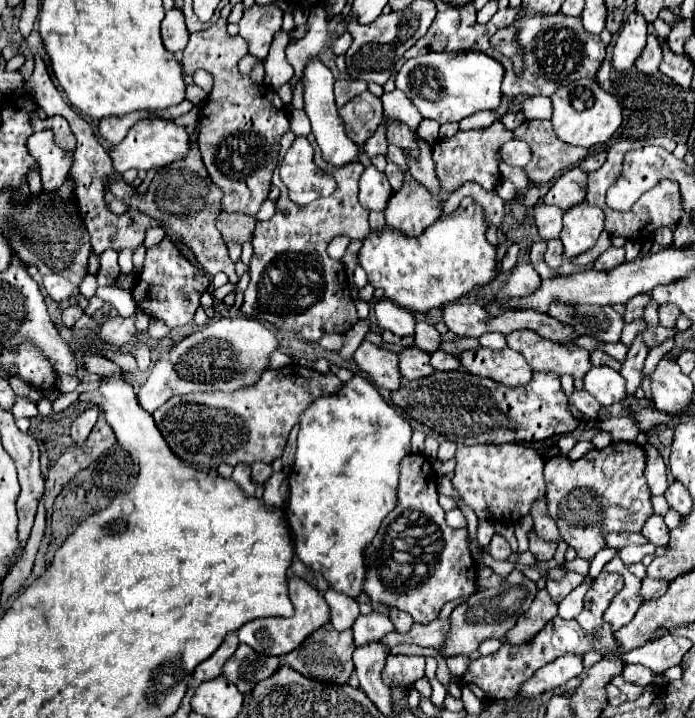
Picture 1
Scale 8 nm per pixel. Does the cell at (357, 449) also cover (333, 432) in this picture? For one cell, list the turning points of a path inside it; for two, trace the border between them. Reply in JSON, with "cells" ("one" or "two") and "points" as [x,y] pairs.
{"cells":"one","points":[[342,445]]}

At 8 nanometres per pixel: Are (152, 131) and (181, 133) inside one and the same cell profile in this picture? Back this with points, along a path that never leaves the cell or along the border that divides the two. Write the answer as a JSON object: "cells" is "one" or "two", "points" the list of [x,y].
{"cells":"one","points":[[167,133]]}

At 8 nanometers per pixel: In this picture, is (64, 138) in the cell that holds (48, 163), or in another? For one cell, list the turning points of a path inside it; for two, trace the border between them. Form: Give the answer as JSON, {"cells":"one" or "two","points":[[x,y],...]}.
{"cells":"two","points":[[34,132],[51,131],[52,135],[54,136],[56,147],[61,148],[62,153],[72,153]]}

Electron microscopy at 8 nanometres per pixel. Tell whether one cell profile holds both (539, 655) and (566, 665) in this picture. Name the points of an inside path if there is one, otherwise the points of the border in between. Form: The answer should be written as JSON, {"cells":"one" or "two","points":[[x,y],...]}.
{"cells":"two","points":[[518,695],[521,686],[527,680],[530,680],[541,668],[544,668],[547,664],[550,664],[559,656],[569,654],[583,655]]}

